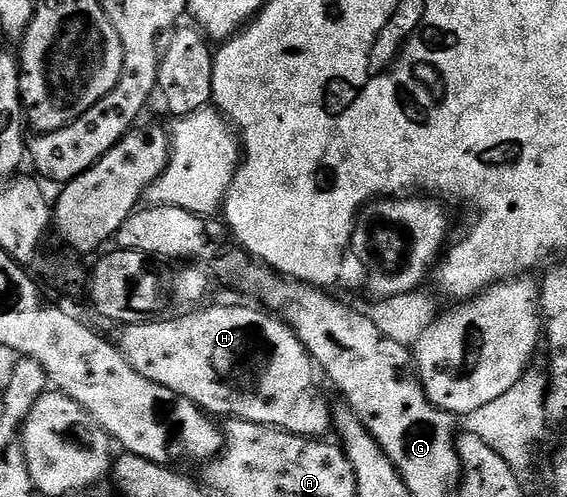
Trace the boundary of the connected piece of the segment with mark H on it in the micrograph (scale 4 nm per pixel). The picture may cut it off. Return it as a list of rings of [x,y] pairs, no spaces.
[[[213,305],[210,309],[206,307],[196,308],[189,311],[186,317],[173,317],[170,321],[161,321],[162,319],[150,319],[148,321],[140,321],[134,325],[122,325],[116,331],[115,344],[120,349],[121,354],[127,359],[127,363],[131,363],[131,367],[135,367],[135,371],[139,371],[139,375],[143,375],[143,379],[151,379],[151,383],[159,383],[159,387],[167,387],[167,391],[175,391],[175,395],[179,395],[183,399],[187,399],[191,403],[195,403],[206,413],[214,418],[236,419],[239,421],[250,421],[256,425],[270,425],[273,429],[285,429],[289,433],[294,433],[300,437],[312,437],[314,439],[325,439],[330,435],[329,425],[331,429],[331,409],[329,413],[329,405],[321,398],[321,393],[317,390],[317,381],[313,378],[315,374],[315,362],[309,356],[309,352],[303,347],[303,343],[299,343],[297,333],[294,329],[285,324],[280,316],[274,315],[264,308],[256,307],[252,309],[249,305]]]

